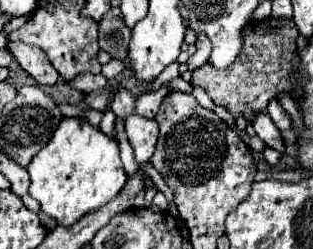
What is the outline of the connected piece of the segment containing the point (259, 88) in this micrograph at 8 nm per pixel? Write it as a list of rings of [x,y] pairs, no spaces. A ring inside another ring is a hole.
[[[267,17],[263,21],[249,21],[243,31],[243,47],[227,69],[215,69],[211,63],[193,71],[193,85],[199,85],[215,105],[227,107],[235,117],[239,113],[245,115],[247,123],[251,123],[255,111],[265,111],[269,99],[277,97],[279,91],[293,93],[293,67],[297,65],[297,27],[293,19],[277,19]]]

